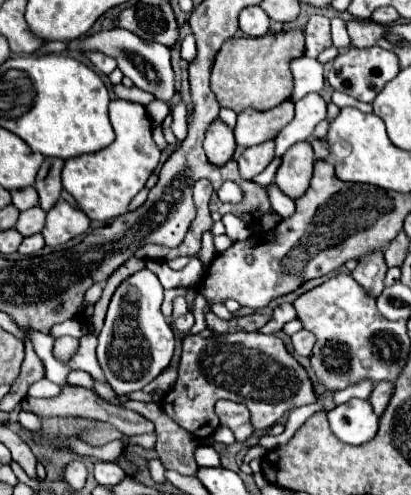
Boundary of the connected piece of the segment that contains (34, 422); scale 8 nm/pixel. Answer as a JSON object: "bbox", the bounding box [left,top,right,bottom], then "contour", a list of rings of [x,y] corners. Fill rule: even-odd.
{"bbox":[17,411,41,431],"contour":[[[19,411],[17,419],[19,419],[19,423],[21,423],[25,429],[31,429],[31,431],[39,431],[39,429],[41,429],[41,419],[39,419],[35,413]]]}

